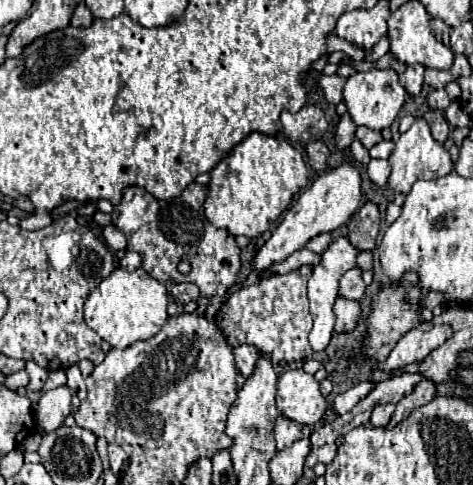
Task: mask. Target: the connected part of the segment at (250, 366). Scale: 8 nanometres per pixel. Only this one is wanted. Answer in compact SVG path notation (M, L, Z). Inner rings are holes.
M240 345L234 349L234 357L236 357L236 367L240 371L242 377L250 377L254 373L256 361L258 361L258 349L252 345Z

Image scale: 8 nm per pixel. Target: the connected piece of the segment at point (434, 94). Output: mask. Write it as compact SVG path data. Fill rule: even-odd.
M434 89L428 95L428 105L430 105L430 109L444 111L450 105L450 97L448 97L448 93L444 89Z

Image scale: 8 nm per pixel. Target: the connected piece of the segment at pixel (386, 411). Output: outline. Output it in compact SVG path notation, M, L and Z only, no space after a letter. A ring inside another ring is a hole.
M378 405L374 411L372 411L372 417L370 417L370 423L374 427L386 427L390 417L394 413L394 405Z

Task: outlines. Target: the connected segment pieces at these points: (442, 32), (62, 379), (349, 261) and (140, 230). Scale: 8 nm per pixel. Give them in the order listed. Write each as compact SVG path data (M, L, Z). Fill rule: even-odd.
M432 19L430 25L432 25L432 33L434 33L444 45L448 45L448 43L450 43L450 39L448 39L448 31L450 31L450 27L448 27L442 19Z
M56 369L56 371L50 373L50 377L48 377L48 381L46 381L46 385L44 385L42 391L50 391L50 389L60 387L60 385L64 385L64 383L66 383L66 373L64 373L62 369Z
M338 237L328 245L328 249L322 255L320 265L314 267L312 277L308 279L308 299L310 299L310 313L312 313L313 319L313 327L308 341L310 341L310 345L315 352L324 351L326 345L330 343L330 337L332 337L332 331L334 331L332 305L338 297L338 281L348 269L352 269L356 265L356 255L358 255L358 249L350 243L350 239Z
M192 183L182 195L158 201L142 187L124 189L122 201L112 211L112 225L118 227L128 239L128 251L136 251L142 257L142 269L158 281L194 283L202 297L224 295L228 287L236 283L240 271L240 247L226 229L216 229L204 215L206 185ZM118 215L118 217L116 217ZM188 261L190 273L182 275L178 263Z

